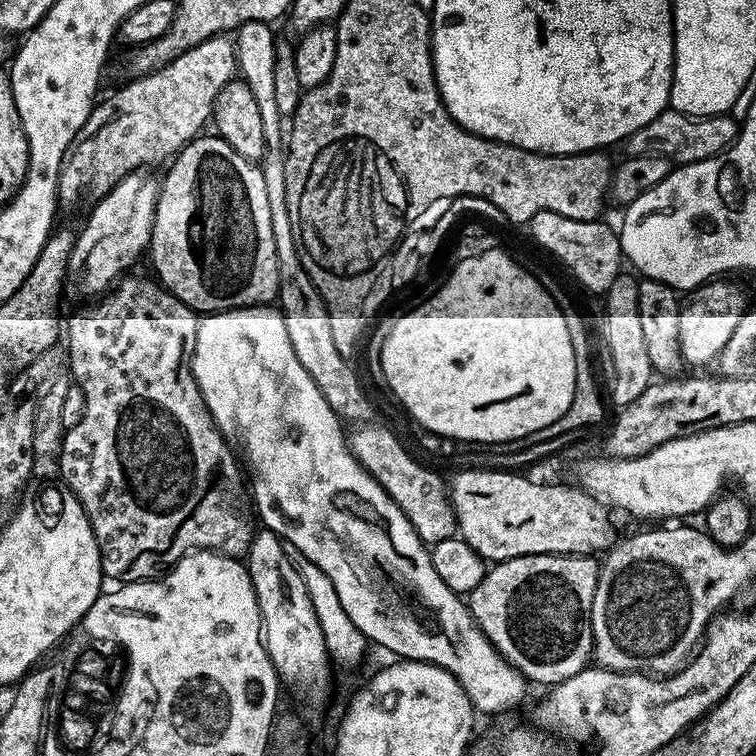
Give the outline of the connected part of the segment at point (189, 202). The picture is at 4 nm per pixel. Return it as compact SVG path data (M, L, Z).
M201 134L185 144L160 180L150 245L155 275L173 296L200 314L271 305L277 299L280 283L266 182L253 161L242 158L219 135L211 135Z

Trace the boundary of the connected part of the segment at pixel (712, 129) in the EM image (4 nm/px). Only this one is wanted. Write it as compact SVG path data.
M669 106L662 114L658 114L658 118L654 118L654 122L646 122L646 126L642 126L642 130L634 130L634 134L630 134L628 139L623 141L622 148L625 148L625 153L628 156L661 156L671 160L676 166L702 162L706 158L724 152L730 145L736 143L738 124L737 121L732 121L732 118L728 114L723 116L687 116Z

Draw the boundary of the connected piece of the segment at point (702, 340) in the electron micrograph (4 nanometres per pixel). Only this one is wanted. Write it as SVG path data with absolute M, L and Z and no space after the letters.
M713 278L707 284L691 289L687 293L680 310L678 326L681 330L680 345L685 365L708 364L719 357L720 351L730 342L730 334L734 334L734 326L744 317L746 303L744 292L728 278Z

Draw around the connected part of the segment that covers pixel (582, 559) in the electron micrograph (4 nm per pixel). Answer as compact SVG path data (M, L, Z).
M595 555L591 556L519 556L509 560L501 560L493 563L485 571L482 582L473 592L467 593L466 603L468 609L472 611L472 617L477 626L482 630L482 634L498 650L500 657L510 666L517 668L524 676L525 681L536 684L561 684L566 678L578 674L583 668L589 667L592 655L592 607L594 606L594 590L598 586L598 574L600 573L600 564Z

